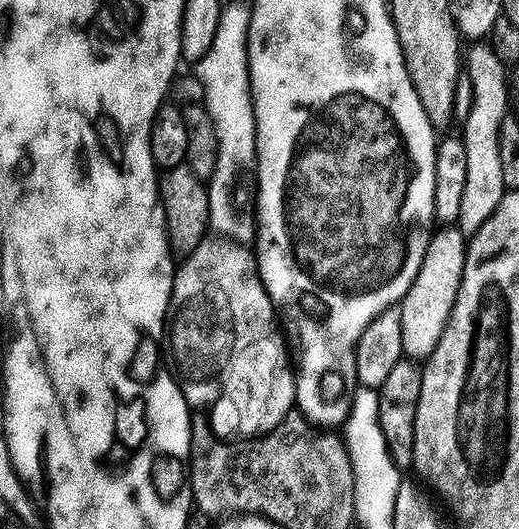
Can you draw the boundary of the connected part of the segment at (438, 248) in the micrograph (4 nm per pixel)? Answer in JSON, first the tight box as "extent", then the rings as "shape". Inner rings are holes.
{"extent":[402,225,468,361],"shape":[[[450,225],[433,236],[426,250],[424,263],[412,289],[402,300],[403,349],[409,358],[425,361],[430,358],[436,345],[442,340],[444,329],[454,312],[456,297],[466,268],[468,239],[457,226]]]}

